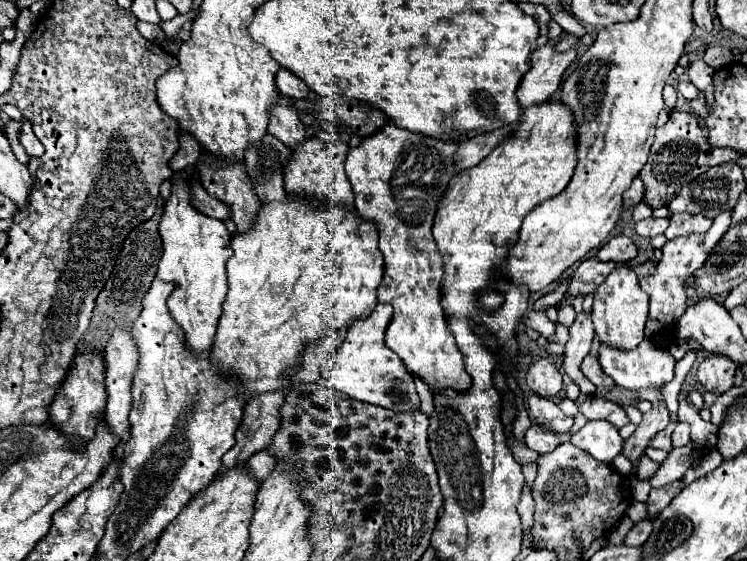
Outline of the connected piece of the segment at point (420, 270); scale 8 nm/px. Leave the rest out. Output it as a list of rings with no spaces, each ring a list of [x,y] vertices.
[[[387,124],[351,148],[345,160],[345,172],[355,194],[355,208],[379,228],[379,250],[385,258],[385,274],[377,298],[395,310],[385,334],[387,348],[391,348],[403,360],[405,368],[419,376],[433,394],[443,394],[449,388],[455,392],[471,388],[471,376],[467,376],[463,368],[463,356],[455,344],[455,336],[449,332],[447,314],[441,306],[443,258],[431,234],[437,202],[455,176],[455,150],[457,142],[425,138]]]

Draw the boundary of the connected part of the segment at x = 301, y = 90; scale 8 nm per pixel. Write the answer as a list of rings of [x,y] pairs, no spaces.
[[[281,68],[275,76],[275,84],[277,84],[277,90],[287,96],[287,98],[293,98],[293,100],[301,100],[301,98],[307,98],[309,94],[309,88],[307,84],[303,84],[303,80],[299,80],[293,72]]]

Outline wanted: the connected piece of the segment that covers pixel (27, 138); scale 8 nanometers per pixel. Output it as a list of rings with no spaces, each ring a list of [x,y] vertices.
[[[23,122],[23,126],[21,126],[21,144],[29,152],[29,156],[41,156],[43,154],[43,144],[33,134],[29,122]]]

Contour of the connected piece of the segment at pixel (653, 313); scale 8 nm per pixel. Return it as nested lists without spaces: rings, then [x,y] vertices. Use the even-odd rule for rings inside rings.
[[[721,212],[719,216],[715,216],[713,226],[707,232],[703,232],[703,234],[687,234],[687,236],[679,236],[675,240],[667,240],[665,242],[665,246],[661,248],[663,258],[661,258],[655,274],[641,280],[643,292],[649,294],[649,318],[651,320],[659,320],[659,322],[669,324],[669,330],[673,328],[673,324],[679,322],[679,318],[687,310],[685,282],[689,278],[693,278],[693,274],[699,268],[703,268],[707,256],[711,254],[715,244],[721,240],[721,236],[729,230],[729,226],[731,226],[731,212]]]

